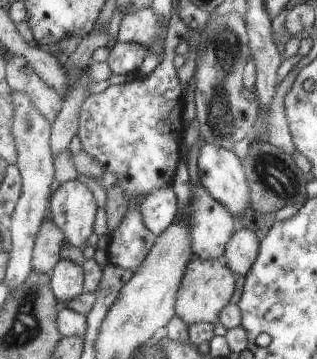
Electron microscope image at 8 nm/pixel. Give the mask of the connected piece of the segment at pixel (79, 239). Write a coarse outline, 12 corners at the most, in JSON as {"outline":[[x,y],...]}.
{"outline":[[81,180],[54,192],[51,214],[69,242],[85,248],[99,212]]}

